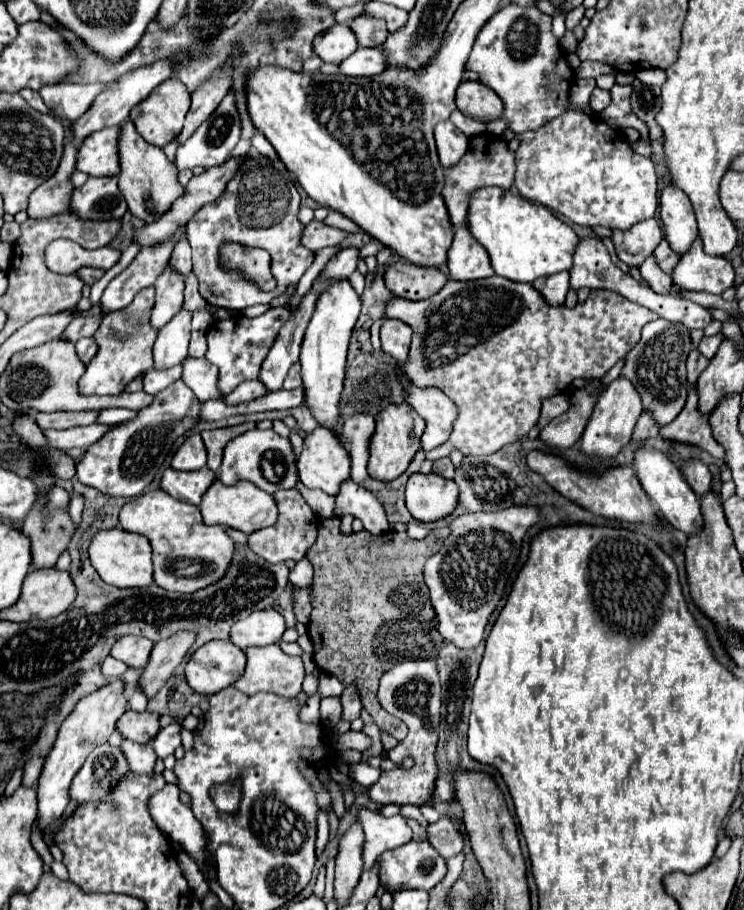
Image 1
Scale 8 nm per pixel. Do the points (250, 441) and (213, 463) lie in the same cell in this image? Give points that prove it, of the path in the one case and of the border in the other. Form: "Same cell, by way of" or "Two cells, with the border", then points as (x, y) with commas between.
Two cells, with the border (218, 473), (222, 464), (225, 446), (233, 438), (249, 430), (256, 429)

